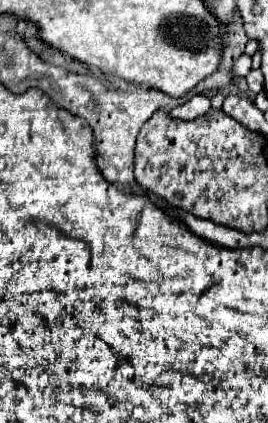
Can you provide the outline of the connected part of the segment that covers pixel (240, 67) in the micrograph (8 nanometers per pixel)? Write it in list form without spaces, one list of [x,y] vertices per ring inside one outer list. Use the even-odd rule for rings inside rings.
[[[243,53],[243,55],[235,61],[235,65],[233,65],[233,75],[235,75],[235,77],[245,77],[245,75],[249,73],[249,69],[251,69],[251,55]]]

